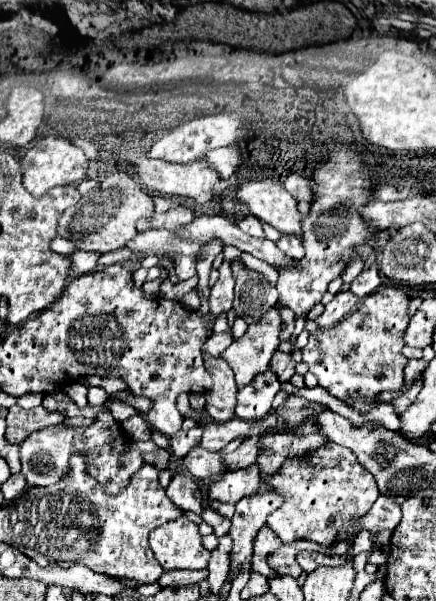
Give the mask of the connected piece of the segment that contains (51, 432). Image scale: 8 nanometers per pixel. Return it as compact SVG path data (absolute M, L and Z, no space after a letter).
M100 412L96 420L86 428L70 426L52 426L44 432L34 432L20 446L22 474L28 488L32 486L50 486L58 480L64 480L70 470L70 454L82 452L86 456L86 472L96 478L108 496L116 496L124 486L128 486L130 476L144 464L152 464L158 470L166 470L170 464L170 452L158 448L152 440L140 442L124 434L122 426L112 418L110 412Z

